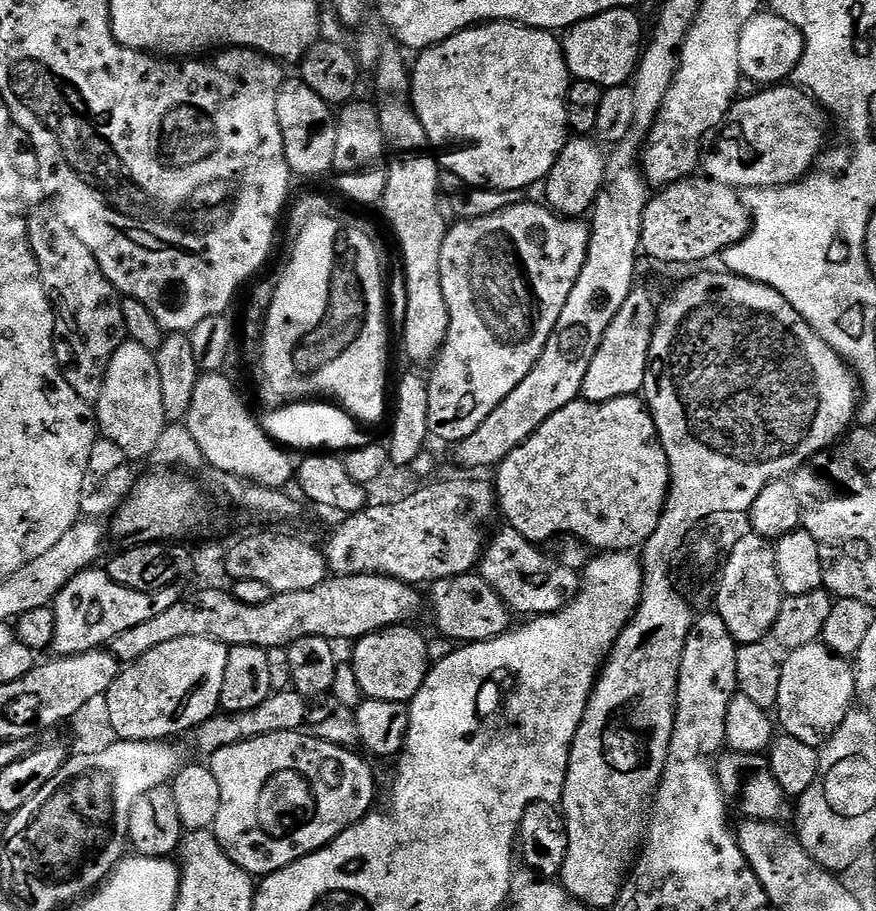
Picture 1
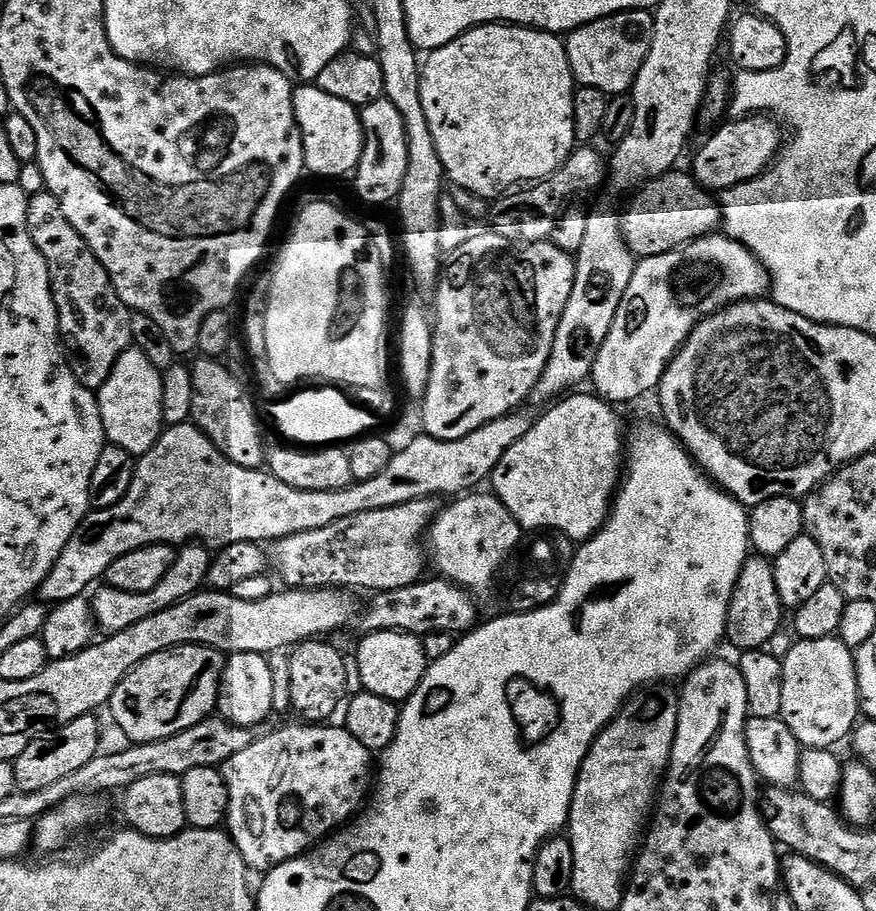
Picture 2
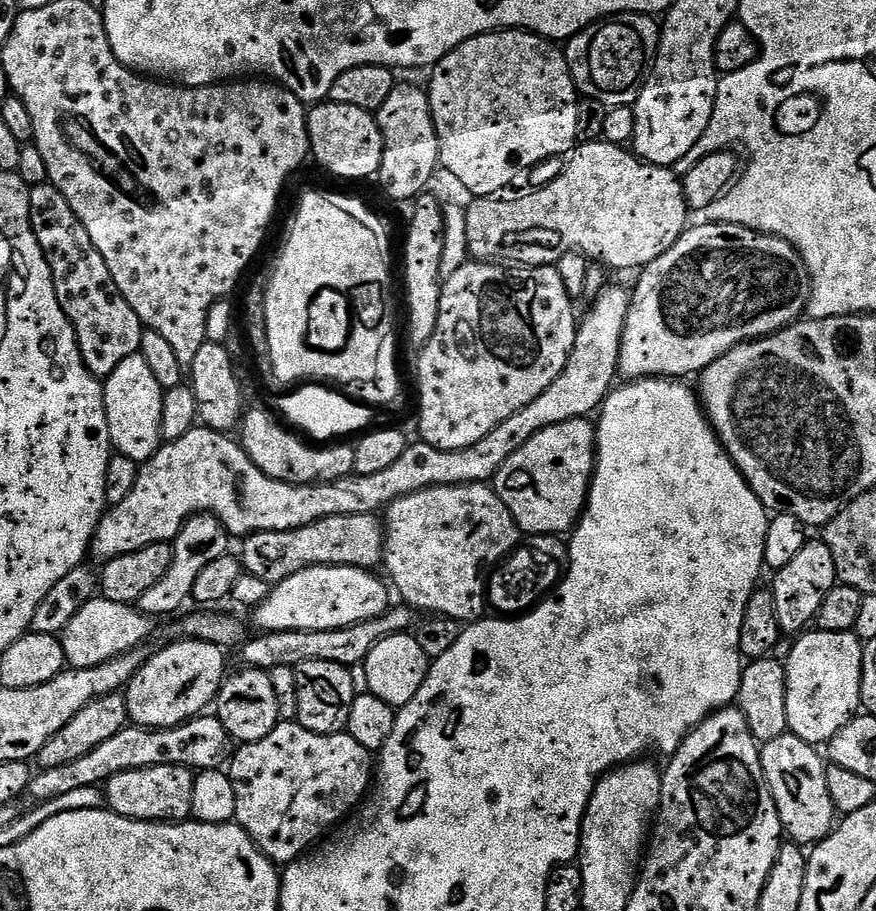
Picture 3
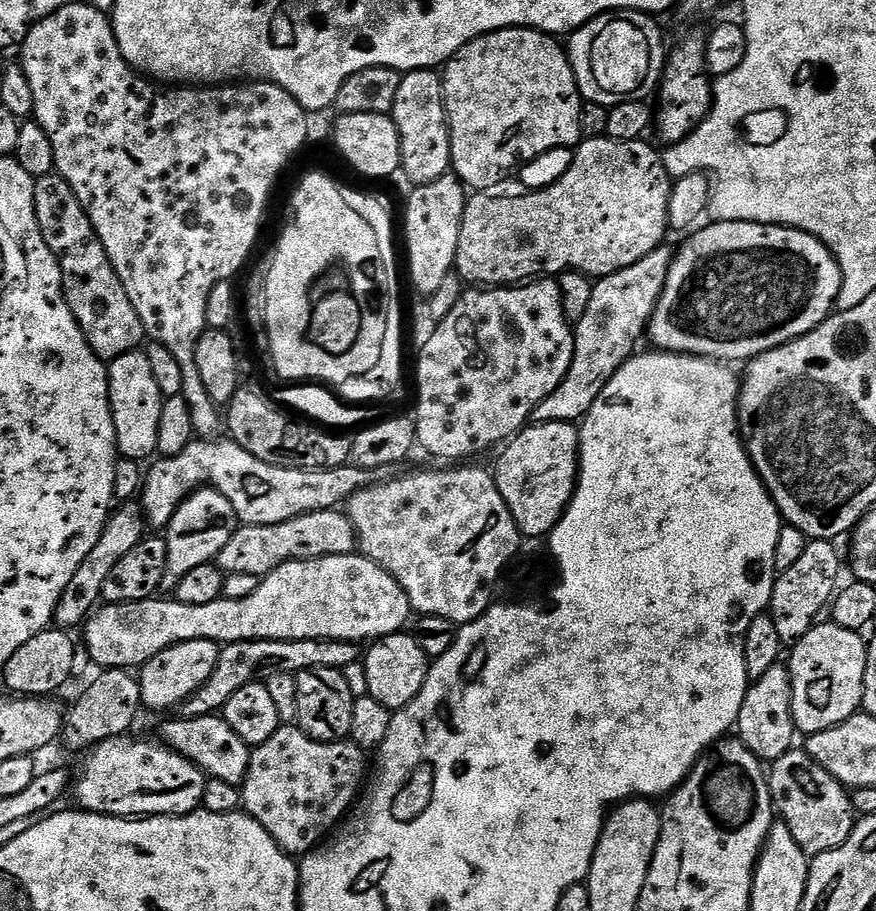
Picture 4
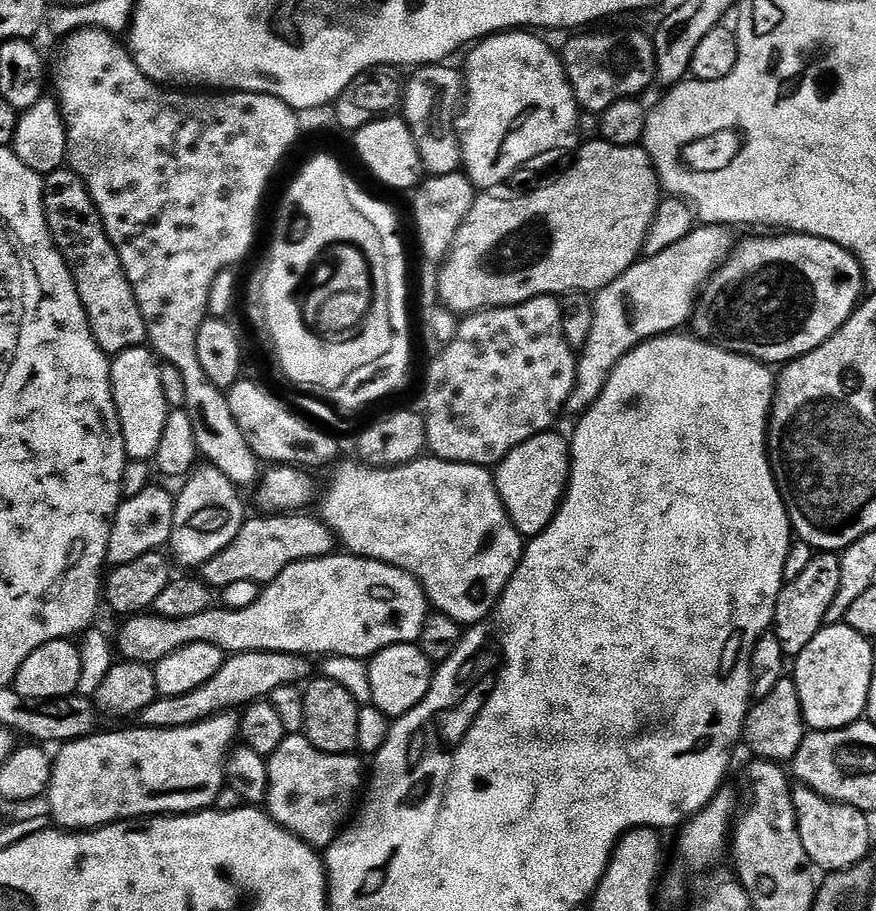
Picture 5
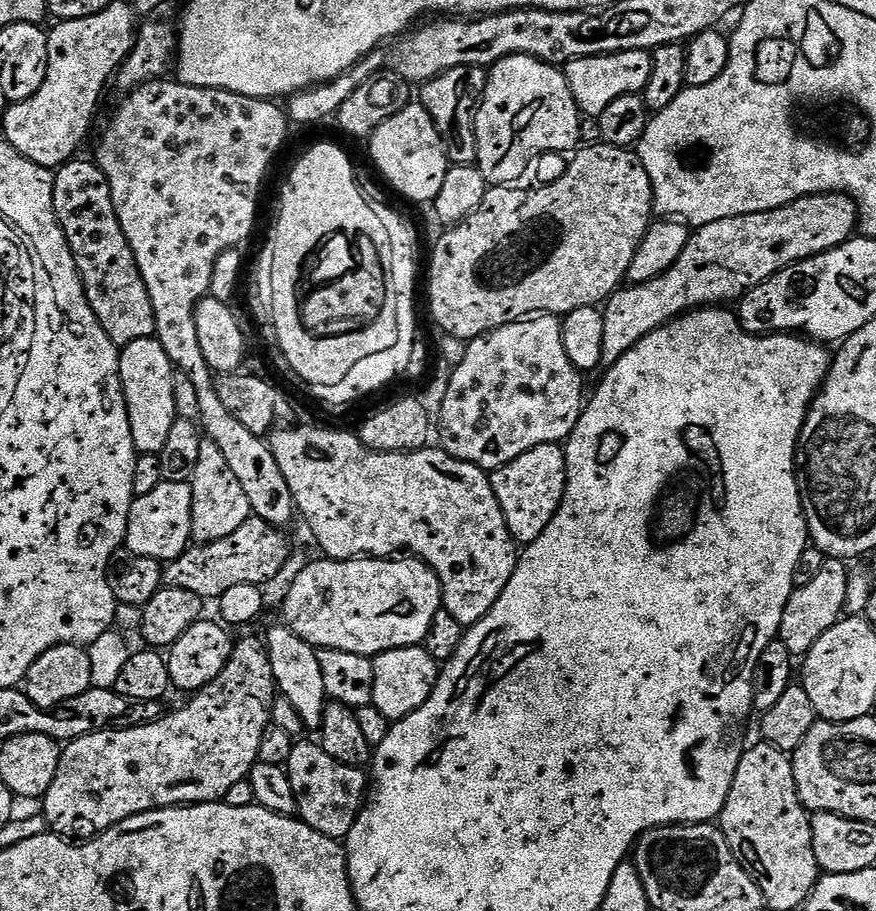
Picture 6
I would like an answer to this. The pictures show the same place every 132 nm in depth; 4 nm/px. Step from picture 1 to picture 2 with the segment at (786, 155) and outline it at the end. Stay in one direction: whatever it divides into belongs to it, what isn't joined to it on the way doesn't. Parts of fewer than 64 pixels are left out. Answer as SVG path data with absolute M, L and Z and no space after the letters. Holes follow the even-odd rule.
M764 114L732 118L729 124L722 125L697 150L696 161L693 162L692 168L690 167L691 175L701 188L712 194L723 194L734 186L752 180L775 161L782 147L779 131L781 132L781 129Z

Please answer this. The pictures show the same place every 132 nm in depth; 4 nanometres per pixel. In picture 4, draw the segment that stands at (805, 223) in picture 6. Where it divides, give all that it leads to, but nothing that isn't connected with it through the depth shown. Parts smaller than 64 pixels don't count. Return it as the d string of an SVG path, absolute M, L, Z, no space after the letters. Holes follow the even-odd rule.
M661 245L640 259L634 266L626 266L609 276L595 281L590 307L575 325L576 353L566 378L532 411L532 424L562 422L571 424L583 421L594 406L598 394L614 378L614 374L637 351L636 343L645 335L646 325L652 321L656 303L666 286L668 270L672 264L673 251Z

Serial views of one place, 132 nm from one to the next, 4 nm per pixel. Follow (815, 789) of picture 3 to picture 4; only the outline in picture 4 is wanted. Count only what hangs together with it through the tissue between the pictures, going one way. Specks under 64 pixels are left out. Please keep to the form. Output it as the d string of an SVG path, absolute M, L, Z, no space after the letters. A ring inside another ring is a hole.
M793 750L787 752L782 758L771 761L770 771L767 773L768 789L772 791L772 803L779 819L787 824L794 842L803 850L805 856L811 858L822 854L826 850L834 850L850 838L852 827L855 826L858 813L852 807L852 798L849 789L838 783L826 769L808 755L804 750Z

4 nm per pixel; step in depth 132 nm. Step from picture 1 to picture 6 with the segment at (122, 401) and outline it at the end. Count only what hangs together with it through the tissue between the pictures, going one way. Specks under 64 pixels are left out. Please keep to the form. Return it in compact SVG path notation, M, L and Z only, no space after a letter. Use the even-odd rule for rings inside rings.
M156 339L123 345L120 354L120 381L130 420L130 434L140 454L159 454L166 446L170 426L177 420L174 406L174 369L166 350Z

